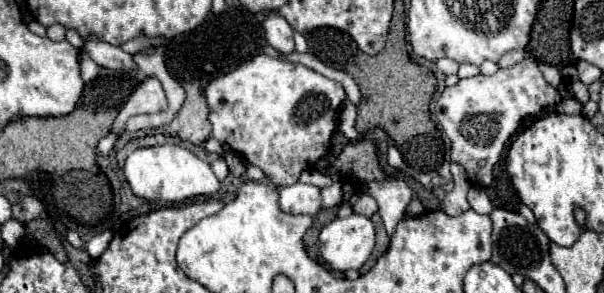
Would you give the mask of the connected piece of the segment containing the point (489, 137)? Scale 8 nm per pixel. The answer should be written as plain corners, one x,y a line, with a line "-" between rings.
524,58
522,62
518,62
510,68
500,68
492,76
478,74
478,76
472,76
472,78
462,78
456,86
446,88
442,92
442,96
438,98
438,104
436,104
436,112
438,112
438,120
440,120
446,136
452,142
452,160
466,168
472,184
490,186
492,170
502,156
502,146
518,130
520,122
528,116
538,116
544,108
556,106
560,102
562,102
562,94
544,80
536,62
532,58

